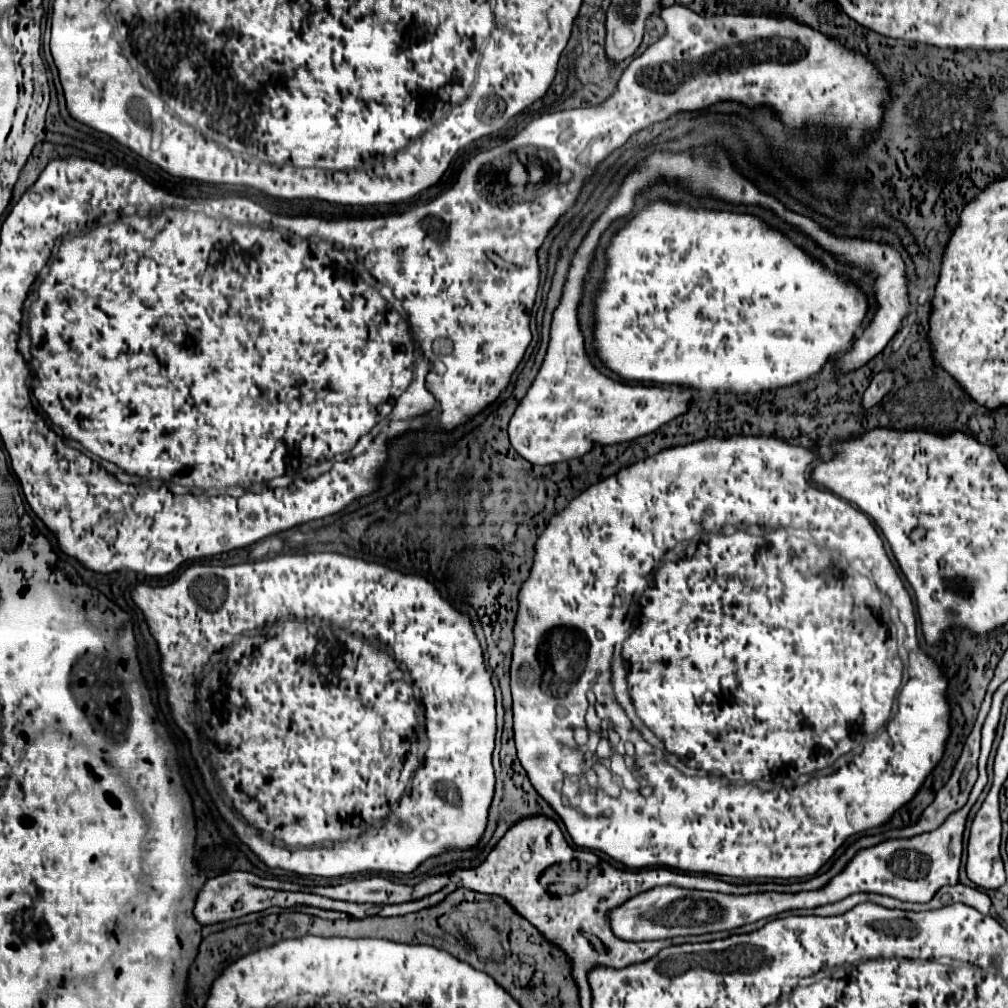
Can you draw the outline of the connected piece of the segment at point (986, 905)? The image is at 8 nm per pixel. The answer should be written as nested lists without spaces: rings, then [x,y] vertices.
[[[962,883],[948,887],[948,903],[956,903],[956,901],[972,905],[980,913],[990,913],[990,907],[992,907],[990,897],[982,889],[968,887],[968,885],[962,885]]]

